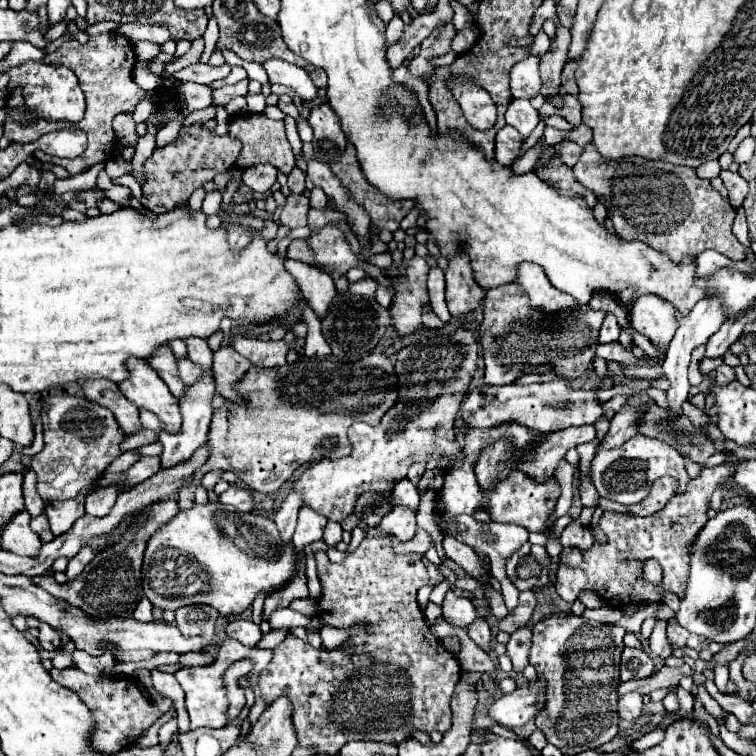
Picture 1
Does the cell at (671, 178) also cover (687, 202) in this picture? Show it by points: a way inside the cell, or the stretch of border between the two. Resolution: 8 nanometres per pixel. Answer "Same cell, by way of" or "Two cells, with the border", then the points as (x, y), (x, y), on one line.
Same cell, by way of (678, 190)

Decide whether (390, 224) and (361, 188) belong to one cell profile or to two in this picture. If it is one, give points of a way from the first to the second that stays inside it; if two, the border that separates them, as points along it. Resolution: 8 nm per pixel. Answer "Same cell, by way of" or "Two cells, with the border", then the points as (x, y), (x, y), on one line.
Same cell, by way of (374, 207)

